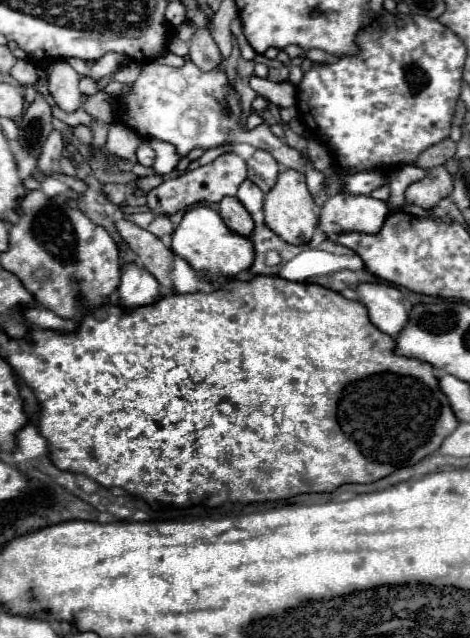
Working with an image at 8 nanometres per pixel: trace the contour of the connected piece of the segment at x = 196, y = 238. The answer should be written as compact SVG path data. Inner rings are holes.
M199 205L183 215L183 221L173 231L171 251L185 259L205 279L229 279L241 271L247 271L253 263L253 243L247 237L231 233L217 211Z

